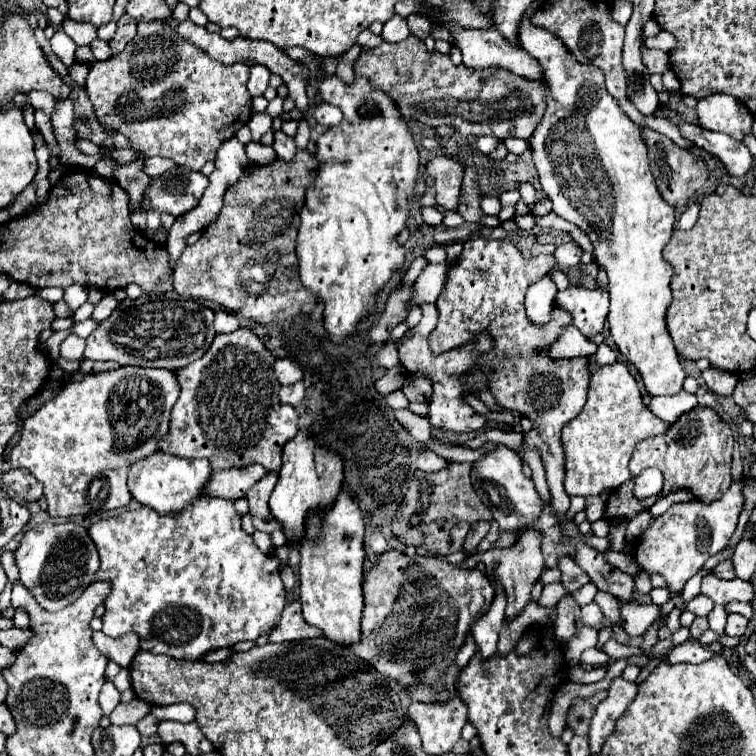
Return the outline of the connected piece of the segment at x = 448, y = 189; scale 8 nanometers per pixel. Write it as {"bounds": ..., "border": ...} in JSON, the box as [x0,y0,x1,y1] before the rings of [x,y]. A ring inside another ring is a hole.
{"bounds":[426,156,464,210],"border":[[[438,156],[428,162],[426,170],[436,186],[436,202],[446,210],[456,210],[462,174],[464,174],[462,164],[458,164],[458,160],[454,158]]]}

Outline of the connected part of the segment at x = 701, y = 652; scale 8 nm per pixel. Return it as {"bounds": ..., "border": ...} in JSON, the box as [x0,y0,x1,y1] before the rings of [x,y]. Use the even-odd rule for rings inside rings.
{"bounds":[662,642,714,664],"border":[[[684,642],[668,652],[668,656],[662,660],[666,664],[682,664],[682,662],[703,662],[712,658],[714,652],[702,648],[698,642]]]}

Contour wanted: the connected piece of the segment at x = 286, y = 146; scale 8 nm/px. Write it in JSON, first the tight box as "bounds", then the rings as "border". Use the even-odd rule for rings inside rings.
{"bounds":[272,130,296,160],"border":[[[274,130],[274,144],[272,148],[276,150],[278,158],[284,158],[284,160],[292,160],[294,158],[294,152],[296,152],[296,144],[294,144],[294,138],[290,138],[288,134],[284,134],[282,130]]]}

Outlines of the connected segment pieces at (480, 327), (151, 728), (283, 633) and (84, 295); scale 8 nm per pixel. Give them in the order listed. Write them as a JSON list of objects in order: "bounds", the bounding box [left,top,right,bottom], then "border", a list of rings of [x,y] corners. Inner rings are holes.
[{"bounds":[428,238,636,604],"border":[[[476,238],[464,242],[462,254],[456,262],[450,264],[446,284],[436,300],[440,318],[438,326],[430,334],[428,344],[434,354],[442,354],[474,342],[480,334],[488,334],[492,338],[492,350],[478,356],[472,372],[484,372],[488,376],[486,390],[496,398],[498,406],[510,412],[518,412],[532,422],[532,430],[526,432],[524,444],[532,450],[538,450],[542,456],[548,488],[552,494],[552,508],[564,528],[564,534],[574,538],[576,564],[590,576],[590,582],[598,590],[612,594],[620,604],[636,602],[632,576],[606,564],[602,554],[584,542],[578,526],[572,520],[564,522],[564,514],[570,506],[570,496],[562,488],[564,476],[560,430],[574,416],[578,416],[578,412],[586,404],[586,392],[590,384],[590,358],[576,356],[556,360],[548,354],[550,344],[556,342],[558,336],[572,324],[572,316],[566,310],[554,306],[550,312],[552,318],[546,324],[532,324],[526,316],[524,296],[532,284],[546,276],[552,264],[554,258],[544,254],[526,260],[522,252],[508,240]]]},{"bounds":[136,714,158,736],"border":[[[152,714],[144,716],[144,718],[136,724],[136,728],[138,728],[138,732],[142,732],[142,736],[152,736],[152,734],[156,734],[156,726],[158,726],[158,720],[156,720]]]},{"bounds":[268,600,323,642],"border":[[[294,600],[290,604],[284,606],[282,612],[282,620],[280,624],[272,630],[272,634],[268,636],[268,642],[292,642],[292,640],[304,640],[311,638],[323,637],[320,628],[308,626],[302,618],[302,604],[300,600]]]},{"bounds":[64,284,88,318],"border":[[[74,284],[74,286],[70,286],[70,288],[64,290],[64,302],[66,302],[68,310],[70,310],[70,318],[72,318],[72,312],[76,308],[80,308],[86,300],[88,300],[88,288],[86,286]]]}]

